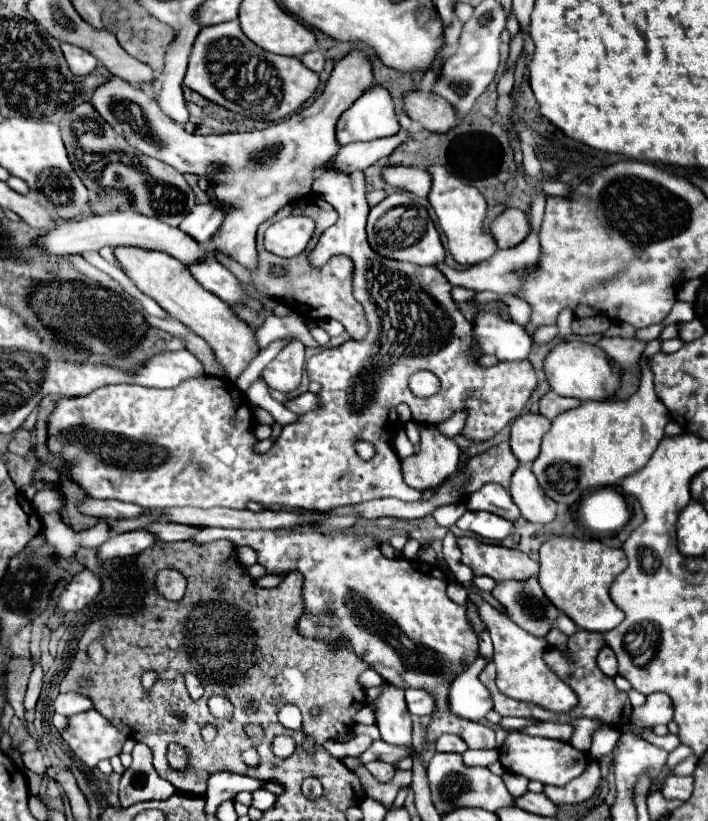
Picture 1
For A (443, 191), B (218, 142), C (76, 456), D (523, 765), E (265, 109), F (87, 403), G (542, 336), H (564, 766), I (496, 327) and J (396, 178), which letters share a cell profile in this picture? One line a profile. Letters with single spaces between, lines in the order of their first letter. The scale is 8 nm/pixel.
A
B
C F
D H
E
G
I
J

